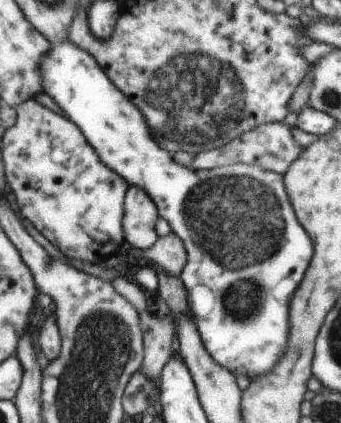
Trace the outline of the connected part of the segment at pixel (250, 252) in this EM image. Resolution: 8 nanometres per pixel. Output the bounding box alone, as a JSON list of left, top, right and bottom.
[39,42,312,380]

